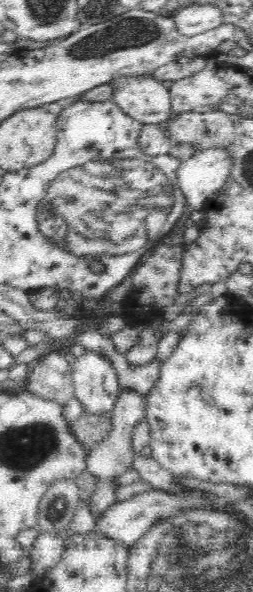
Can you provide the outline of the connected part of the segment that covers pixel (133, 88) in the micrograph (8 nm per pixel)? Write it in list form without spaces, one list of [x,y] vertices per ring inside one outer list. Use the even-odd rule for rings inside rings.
[[[125,75],[110,80],[115,101],[128,117],[145,124],[167,124],[173,118],[171,95],[153,75]]]

